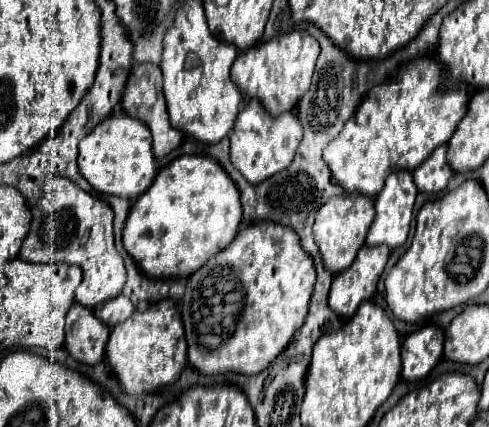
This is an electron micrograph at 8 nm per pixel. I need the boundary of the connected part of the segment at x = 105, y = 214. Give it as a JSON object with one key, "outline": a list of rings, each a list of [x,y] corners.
{"outline":[[[52,177],[52,181],[48,181],[44,187],[44,197],[38,205],[38,211],[34,213],[30,235],[20,249],[20,259],[28,263],[78,265],[84,277],[78,285],[74,301],[92,309],[98,303],[120,295],[126,281],[124,261],[114,247],[112,219],[114,213],[106,201],[100,201],[94,195],[82,191],[70,179]]]}

